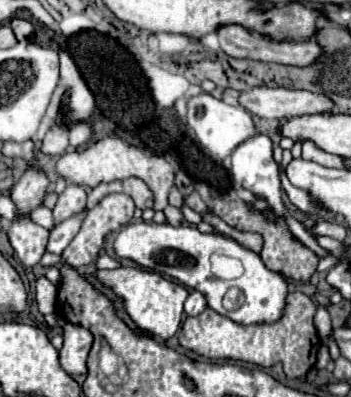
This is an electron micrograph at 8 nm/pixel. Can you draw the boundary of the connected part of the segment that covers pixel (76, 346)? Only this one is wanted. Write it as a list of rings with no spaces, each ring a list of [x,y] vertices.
[[[66,323],[64,327],[64,347],[60,351],[60,363],[68,375],[86,375],[88,353],[92,347],[92,333],[80,325]]]

